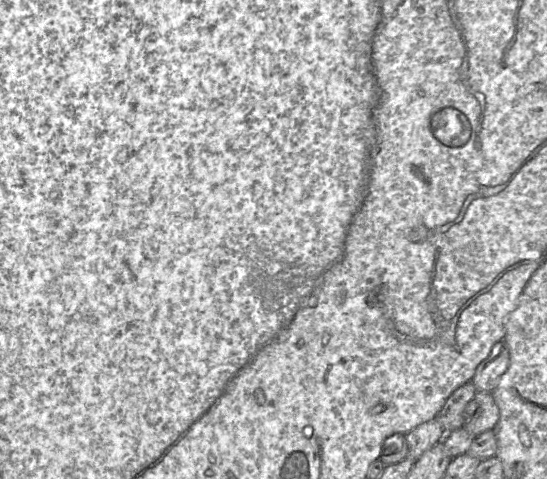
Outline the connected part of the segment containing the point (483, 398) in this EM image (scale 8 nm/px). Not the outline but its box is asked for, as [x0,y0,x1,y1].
[462,391,499,436]

